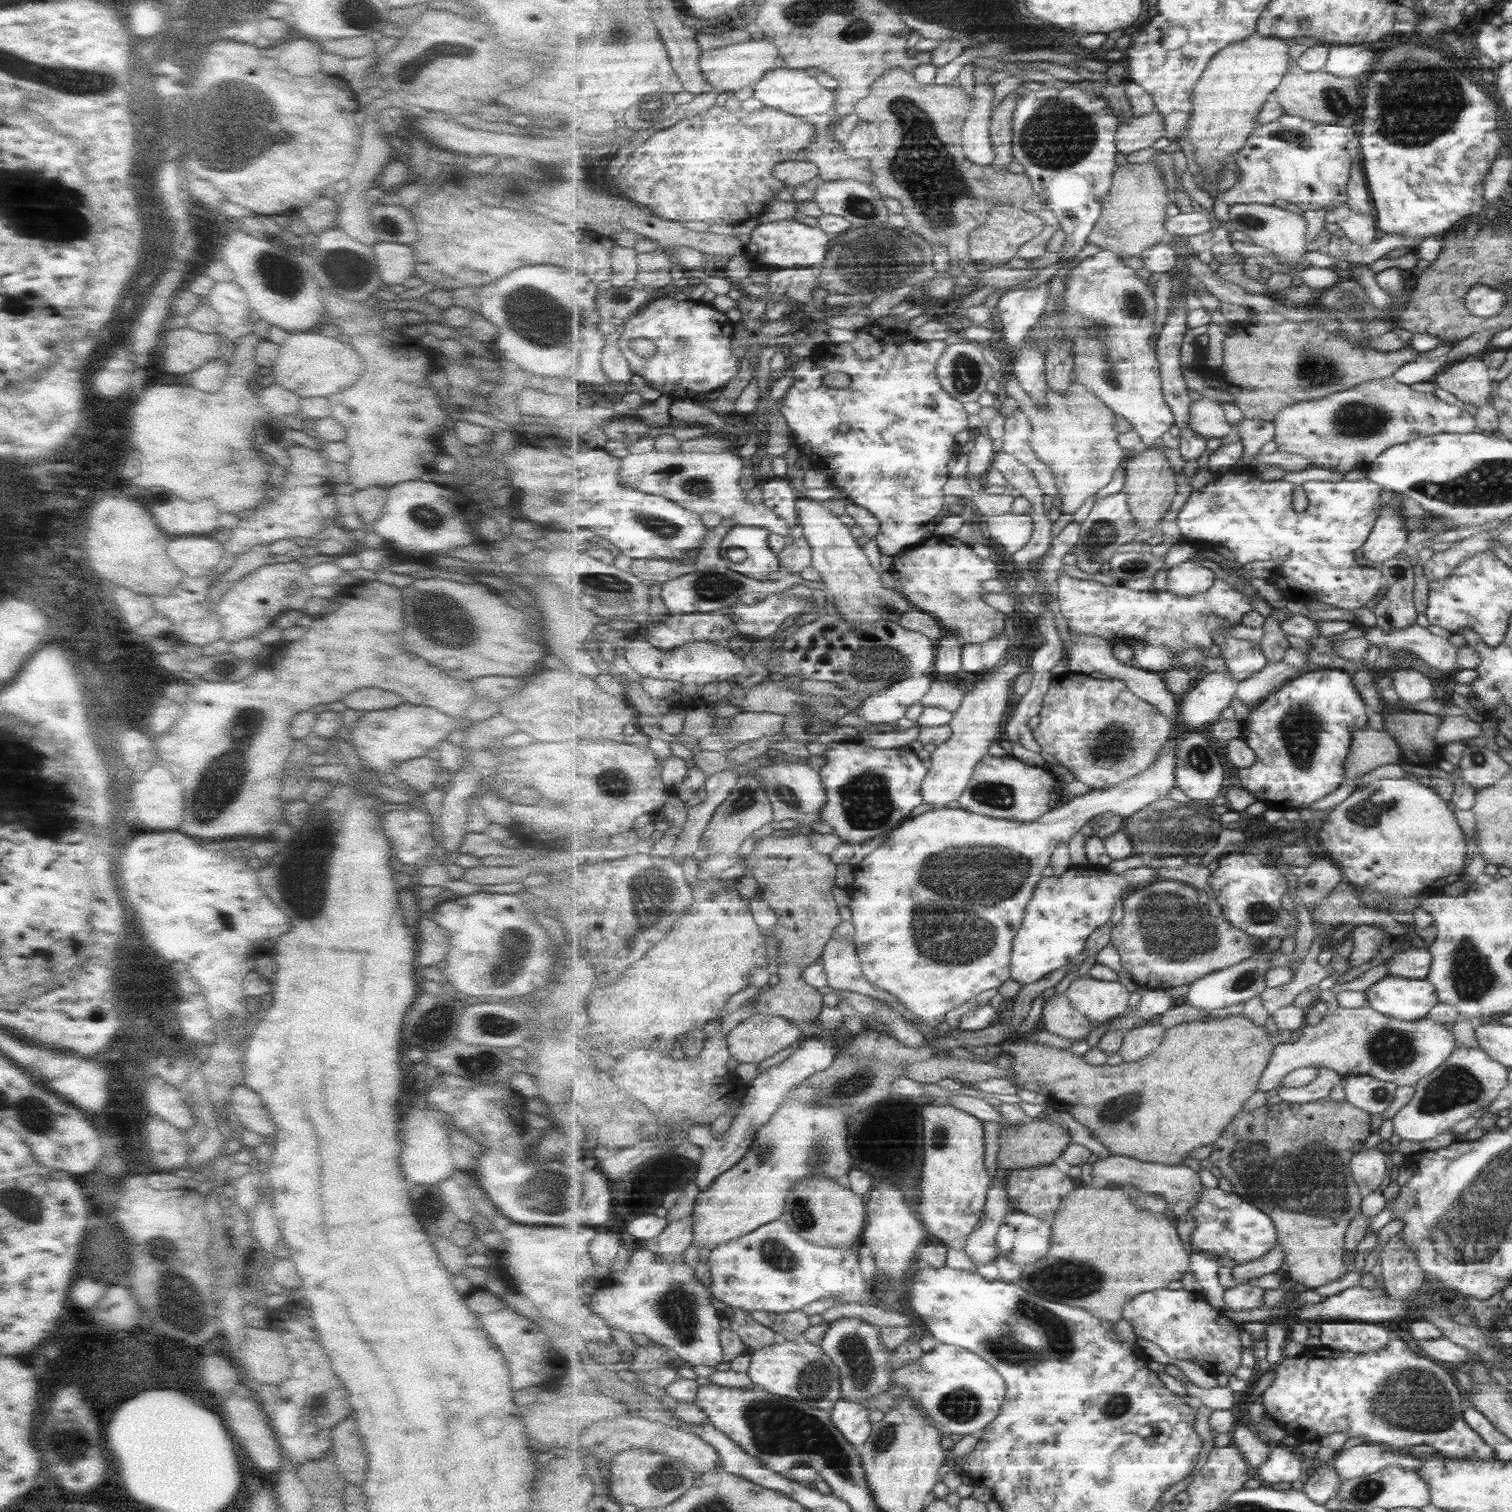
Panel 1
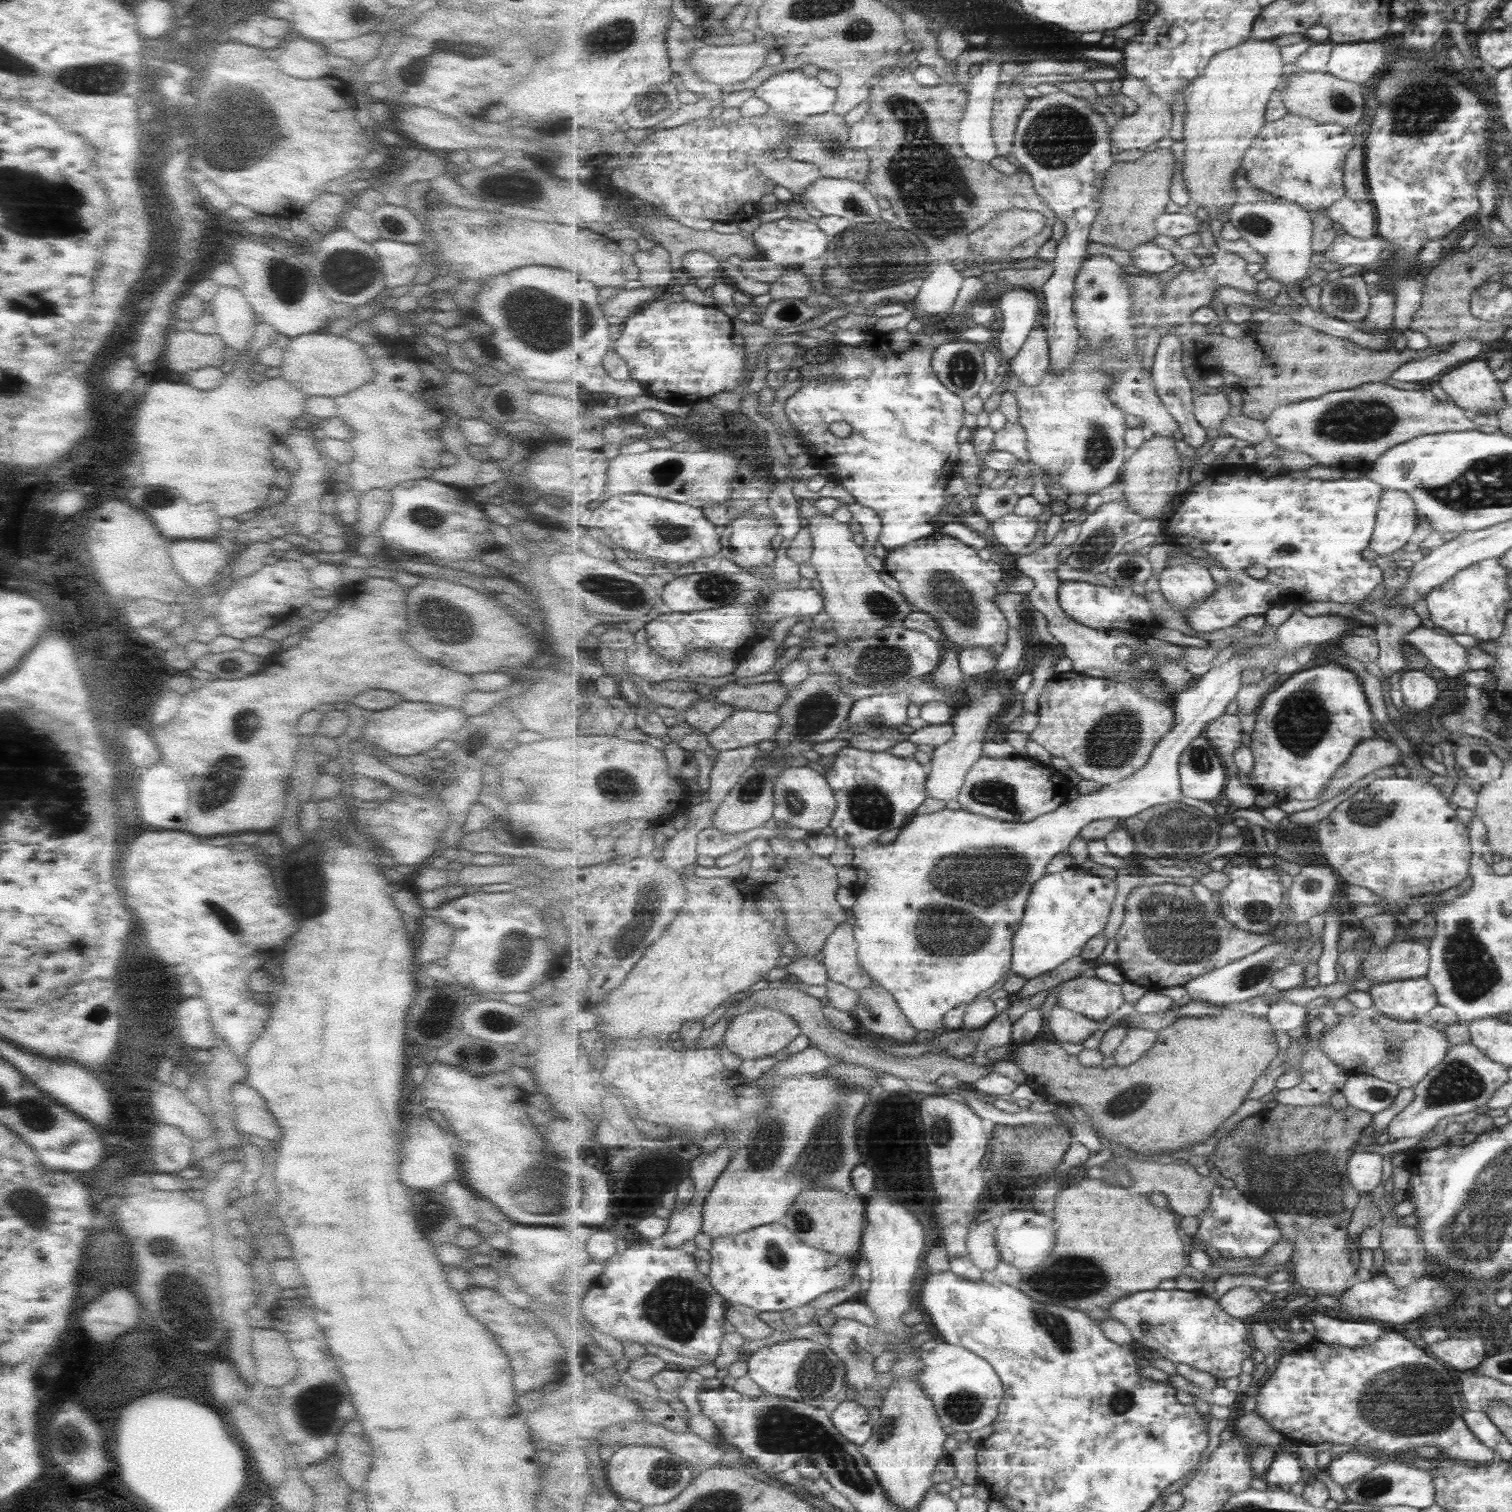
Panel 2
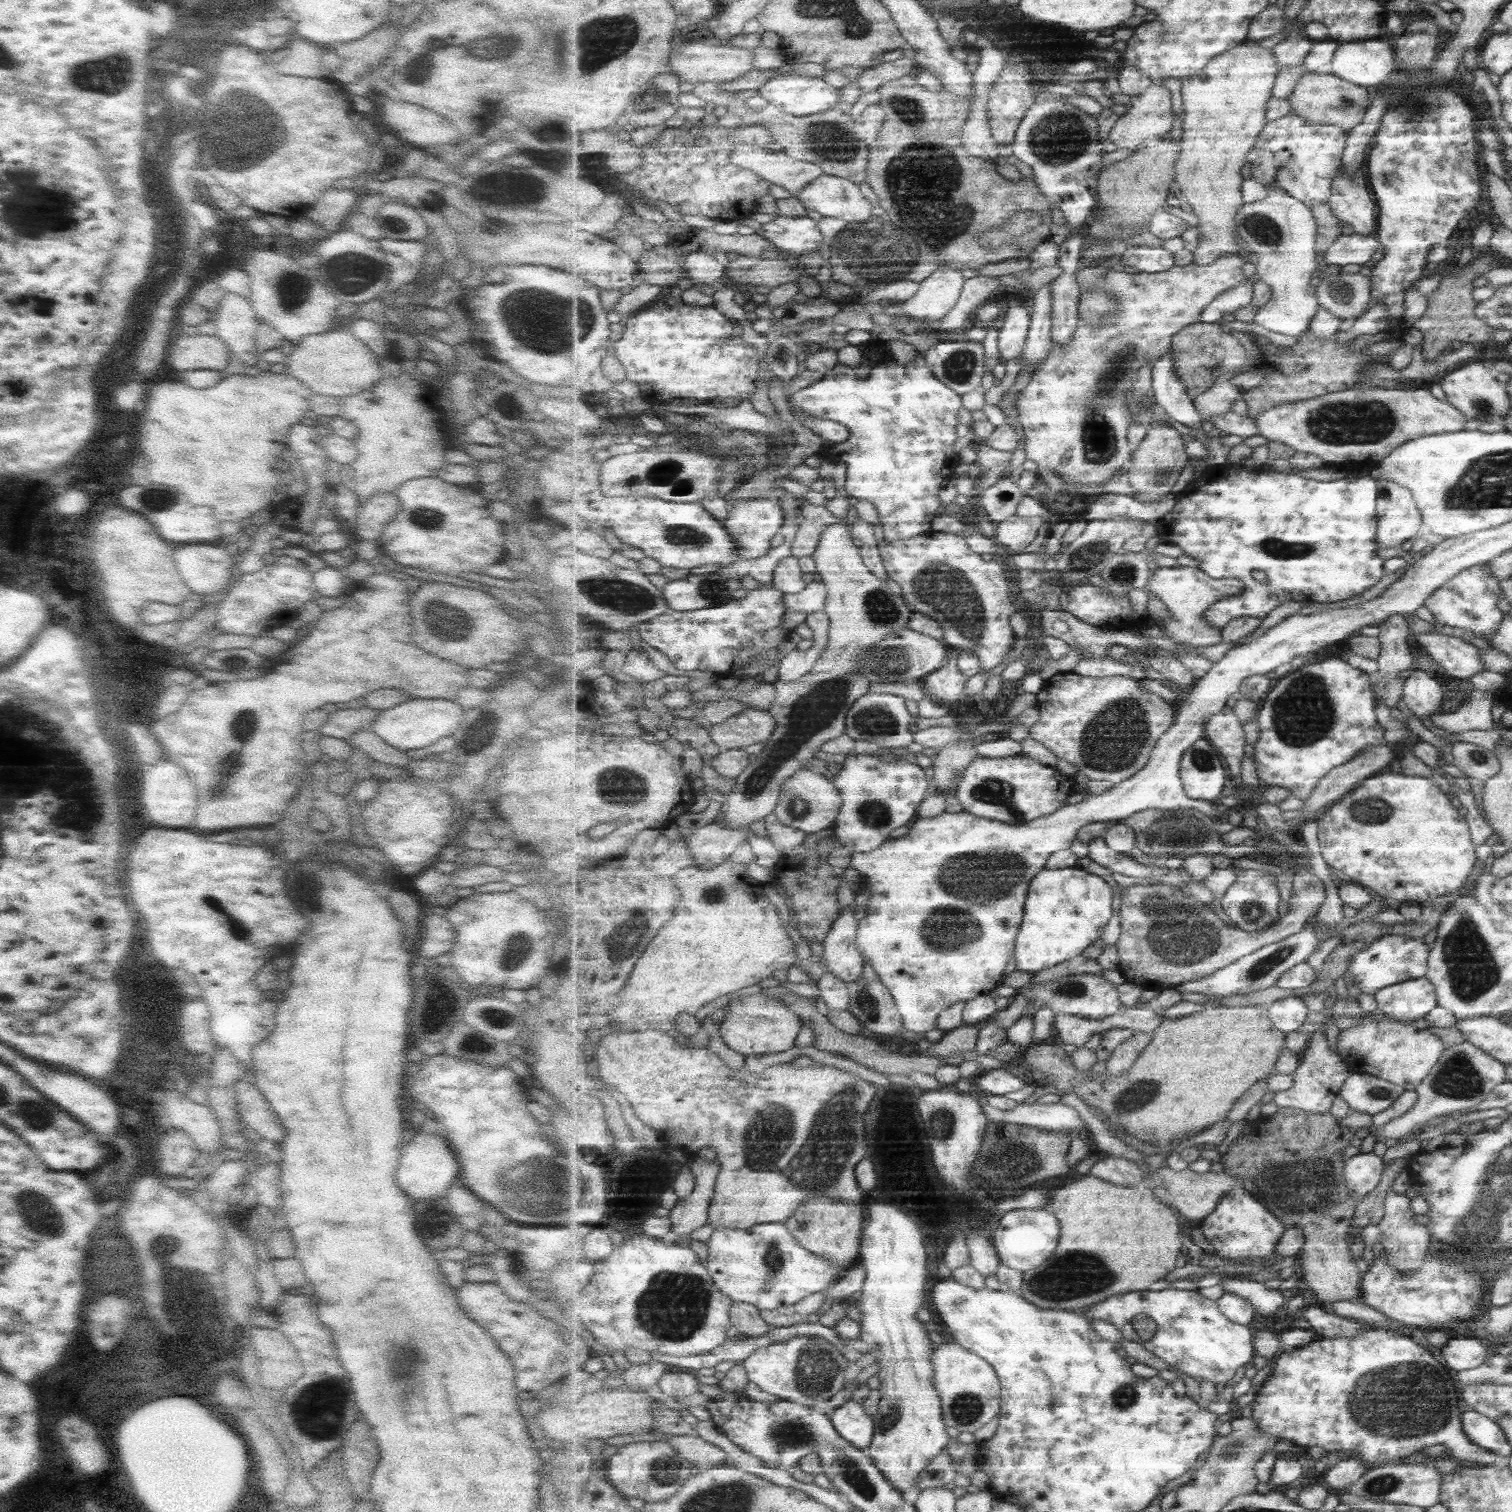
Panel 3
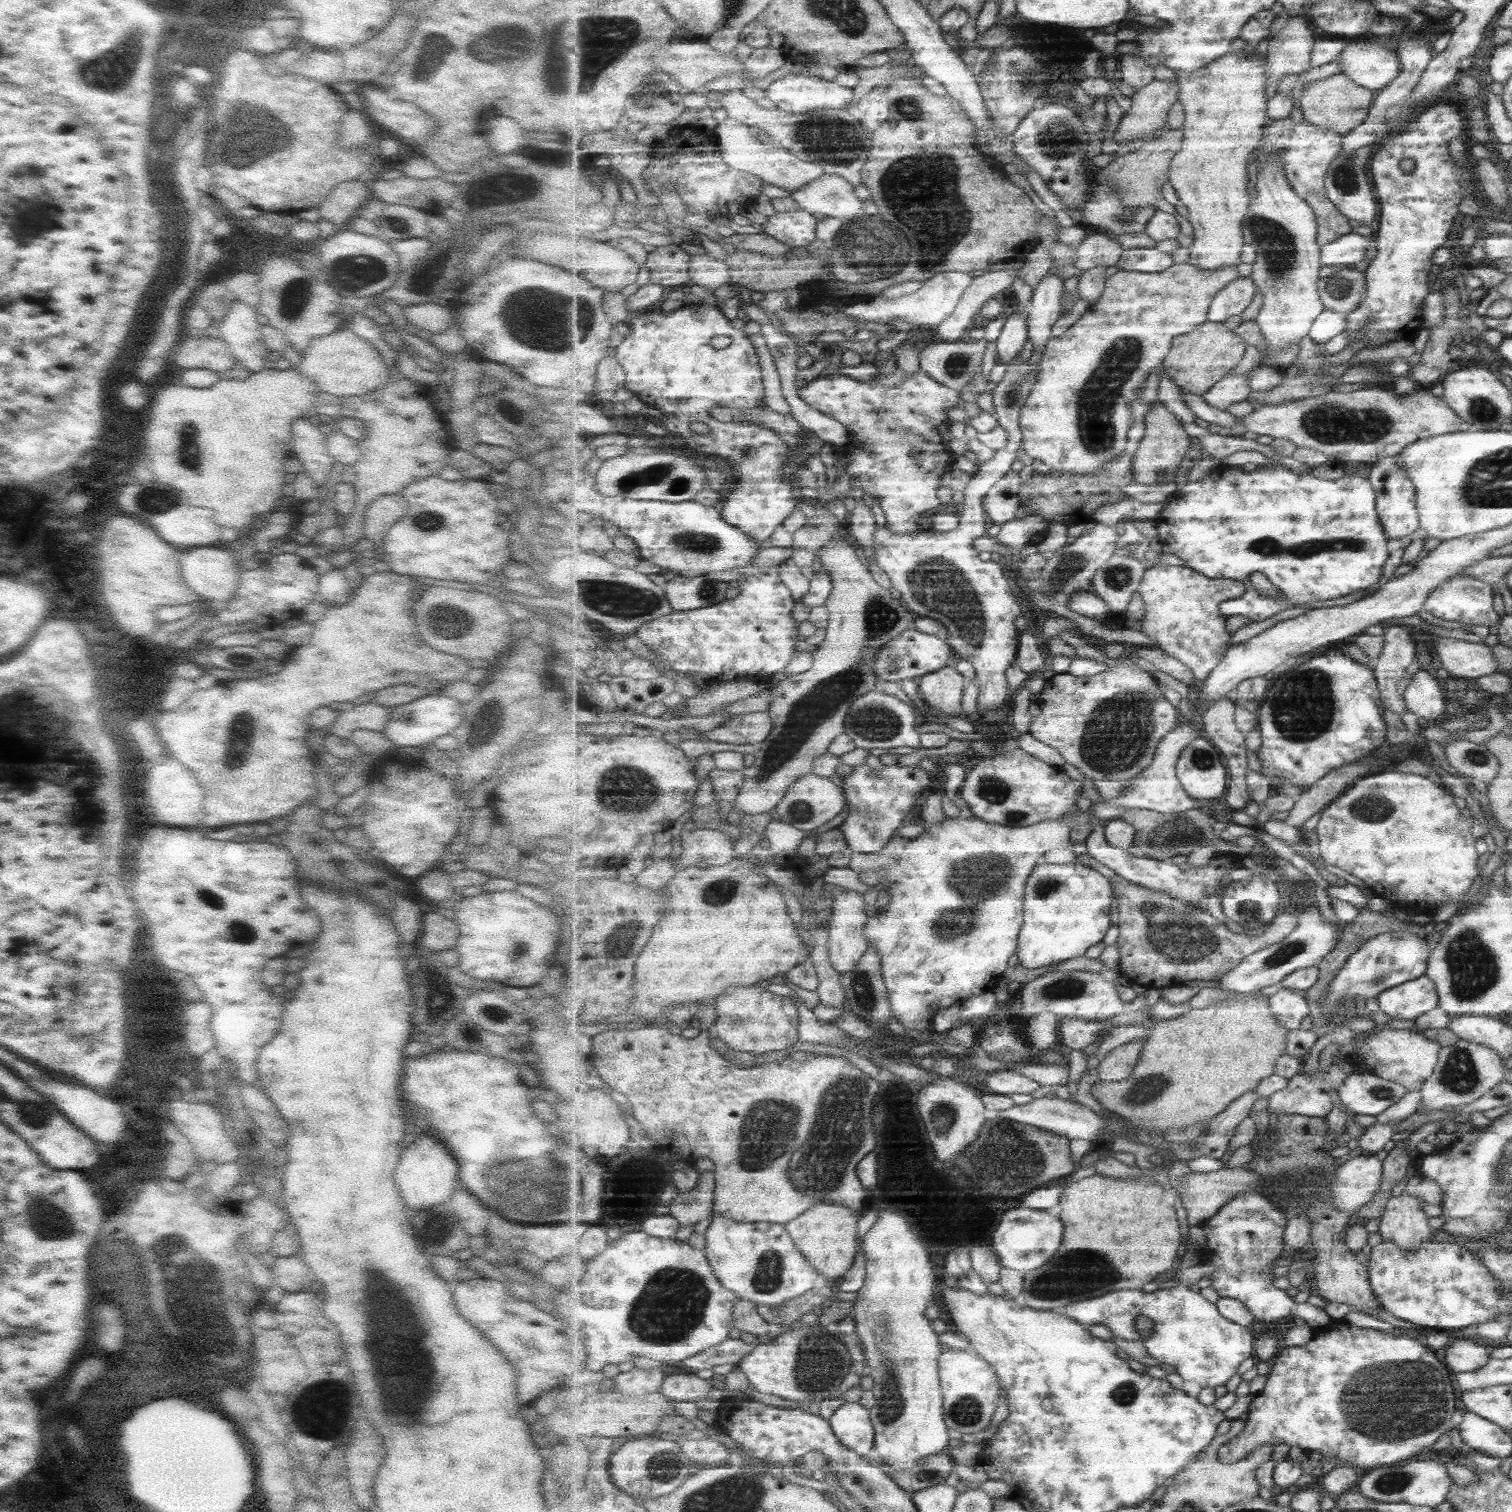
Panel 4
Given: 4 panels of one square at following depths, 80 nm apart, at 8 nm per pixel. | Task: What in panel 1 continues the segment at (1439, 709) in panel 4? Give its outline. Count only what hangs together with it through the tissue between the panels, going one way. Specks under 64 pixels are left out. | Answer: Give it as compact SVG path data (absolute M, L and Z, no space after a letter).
M1413 668L1395 669L1391 677L1393 679L1392 688L1397 692L1400 700L1406 702L1409 707L1425 702L1435 694L1433 680Z

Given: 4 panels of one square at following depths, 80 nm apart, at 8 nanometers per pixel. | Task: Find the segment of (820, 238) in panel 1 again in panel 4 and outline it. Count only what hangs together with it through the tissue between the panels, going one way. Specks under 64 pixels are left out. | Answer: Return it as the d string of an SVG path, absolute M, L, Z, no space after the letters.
M798 209L775 213L761 224L763 233L792 247L807 246L817 240L820 217Z

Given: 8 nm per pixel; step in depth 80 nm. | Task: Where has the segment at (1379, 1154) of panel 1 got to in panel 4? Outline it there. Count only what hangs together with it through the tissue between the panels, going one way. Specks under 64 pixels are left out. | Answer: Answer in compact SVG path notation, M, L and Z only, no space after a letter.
M1375 1154L1354 1156L1338 1168L1334 1204L1339 1212L1355 1214L1369 1204L1382 1186L1384 1160Z

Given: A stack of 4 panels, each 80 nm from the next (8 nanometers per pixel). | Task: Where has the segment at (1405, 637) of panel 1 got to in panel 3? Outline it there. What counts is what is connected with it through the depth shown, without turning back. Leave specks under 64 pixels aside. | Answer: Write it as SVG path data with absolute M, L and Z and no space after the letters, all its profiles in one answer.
M1425 633L1415 640L1449 676L1470 679L1474 674L1484 670L1479 657L1482 650L1471 646L1461 638L1439 633Z

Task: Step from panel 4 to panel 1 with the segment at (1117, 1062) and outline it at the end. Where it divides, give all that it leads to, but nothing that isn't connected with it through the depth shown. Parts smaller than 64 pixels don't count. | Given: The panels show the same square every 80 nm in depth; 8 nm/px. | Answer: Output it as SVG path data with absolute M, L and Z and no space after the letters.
M1158 1023L1141 1024L1124 1034L1124 1044L1118 1054L1125 1063L1137 1062L1155 1052L1163 1044L1165 1032L1167 1029Z

